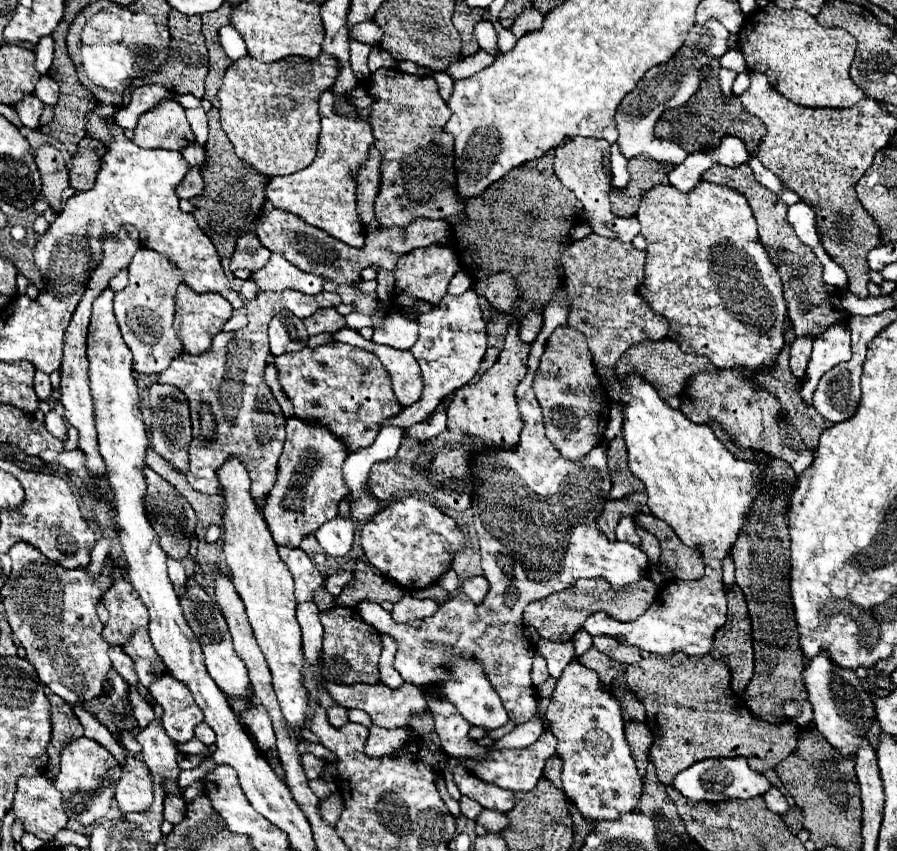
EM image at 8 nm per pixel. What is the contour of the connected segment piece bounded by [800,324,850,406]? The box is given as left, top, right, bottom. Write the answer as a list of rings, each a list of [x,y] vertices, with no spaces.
[[[834,324],[822,336],[814,340],[814,350],[808,362],[808,370],[800,388],[802,402],[812,406],[812,394],[824,372],[850,358],[850,336],[846,324]]]

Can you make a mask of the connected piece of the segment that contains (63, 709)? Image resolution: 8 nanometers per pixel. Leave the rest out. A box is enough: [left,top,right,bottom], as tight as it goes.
[46,694,82,780]

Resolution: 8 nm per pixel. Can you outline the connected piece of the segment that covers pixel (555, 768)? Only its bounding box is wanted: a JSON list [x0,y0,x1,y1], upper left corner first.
[544,756,562,790]

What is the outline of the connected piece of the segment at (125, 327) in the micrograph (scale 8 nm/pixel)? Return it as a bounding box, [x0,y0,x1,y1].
[114,246,184,374]

